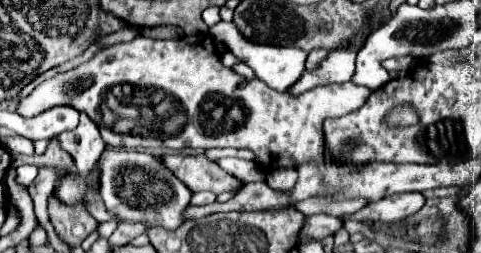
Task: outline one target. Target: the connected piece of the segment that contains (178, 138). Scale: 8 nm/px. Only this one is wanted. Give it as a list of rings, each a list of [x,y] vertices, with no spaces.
[[[197,33],[181,39],[149,39],[149,37],[137,37],[129,43],[119,43],[107,49],[101,49],[95,57],[91,57],[87,63],[81,63],[79,67],[57,73],[53,79],[43,81],[37,85],[27,97],[19,99],[17,113],[25,117],[35,117],[47,109],[69,105],[77,109],[79,113],[85,113],[91,117],[93,123],[99,125],[99,131],[103,139],[109,145],[115,145],[115,131],[105,127],[105,117],[101,111],[101,105],[105,103],[105,93],[111,91],[115,85],[135,85],[137,91],[145,89],[163,89],[167,95],[161,105],[155,107],[159,117],[171,117],[163,119],[163,129],[157,135],[157,143],[151,143],[147,147],[169,147],[169,149],[185,149],[185,147],[235,147],[235,149],[251,149],[257,155],[259,165],[265,171],[281,169],[281,167],[299,167],[305,161],[311,161],[315,157],[323,157],[323,145],[321,145],[321,127],[327,117],[343,117],[351,111],[357,111],[365,101],[369,99],[371,89],[359,87],[355,83],[341,83],[341,85],[329,85],[329,87],[317,87],[309,93],[303,93],[299,97],[291,97],[289,93],[279,93],[267,87],[259,79],[245,79],[237,73],[233,73],[229,67],[223,67],[219,53],[215,53],[213,37],[209,33]]]

